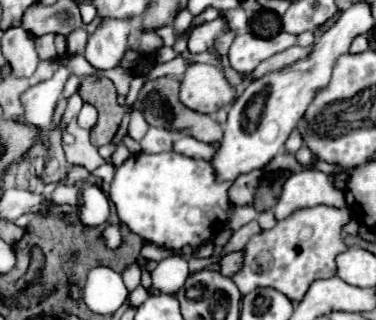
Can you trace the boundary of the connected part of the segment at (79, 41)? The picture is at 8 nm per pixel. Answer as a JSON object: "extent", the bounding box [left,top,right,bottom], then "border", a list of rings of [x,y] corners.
{"extent":[66,28,88,56],"border":[[[84,28],[74,30],[74,32],[66,38],[66,54],[68,54],[68,56],[82,54],[82,52],[84,52],[84,46],[86,46],[86,40],[88,40],[88,34],[86,34]]]}

